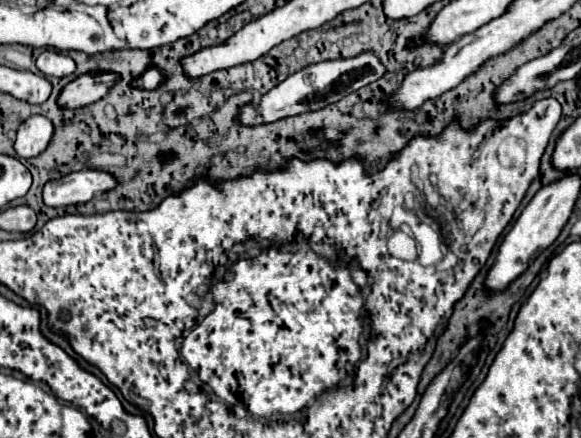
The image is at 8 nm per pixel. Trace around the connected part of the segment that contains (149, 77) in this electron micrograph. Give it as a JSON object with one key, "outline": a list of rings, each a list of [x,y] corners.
{"outline":[[[155,67],[147,69],[141,77],[135,79],[135,85],[141,87],[141,89],[157,89],[161,83],[163,83],[163,75],[161,75],[161,71],[155,69]]]}

